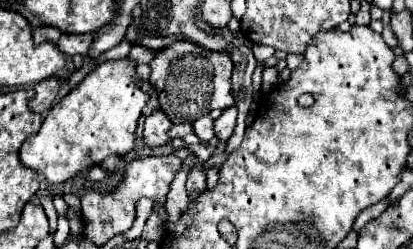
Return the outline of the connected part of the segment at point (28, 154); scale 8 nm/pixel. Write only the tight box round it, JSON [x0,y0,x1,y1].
[20,59,148,183]

